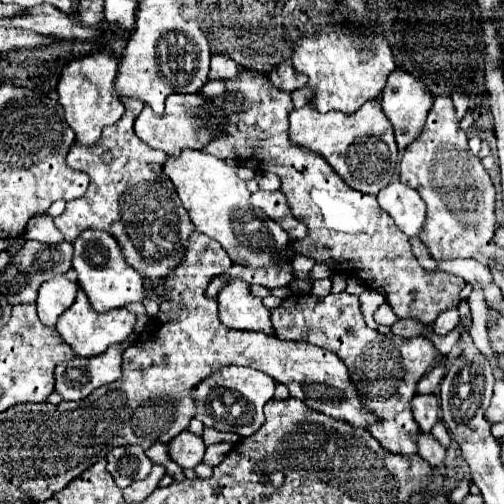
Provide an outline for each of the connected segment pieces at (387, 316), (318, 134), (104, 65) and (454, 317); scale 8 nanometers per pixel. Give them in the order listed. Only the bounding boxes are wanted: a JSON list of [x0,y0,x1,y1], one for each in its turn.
[[375,303,397,327],[289,99,397,195],[57,49,123,145],[433,311,459,337]]

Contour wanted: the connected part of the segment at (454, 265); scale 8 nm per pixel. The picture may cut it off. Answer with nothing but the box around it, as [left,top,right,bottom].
[439,259,493,289]

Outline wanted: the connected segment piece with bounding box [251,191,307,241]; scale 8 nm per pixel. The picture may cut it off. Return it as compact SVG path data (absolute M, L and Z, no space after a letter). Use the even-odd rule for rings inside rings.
M257 191L251 195L251 205L261 207L267 217L271 217L289 233L293 241L307 237L307 227L293 217L287 199L281 191Z

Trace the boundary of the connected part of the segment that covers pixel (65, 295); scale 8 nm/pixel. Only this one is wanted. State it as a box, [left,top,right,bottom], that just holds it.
[35,275,77,327]

